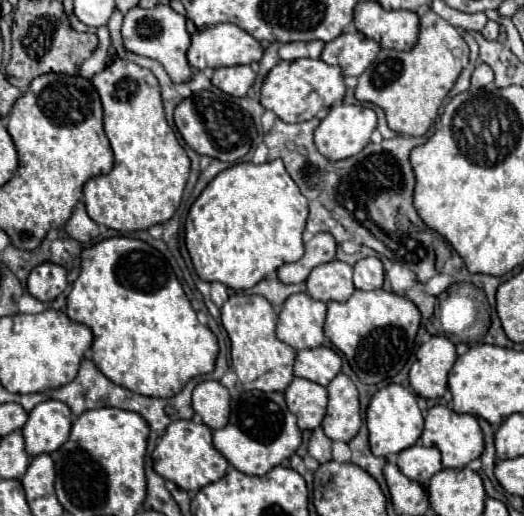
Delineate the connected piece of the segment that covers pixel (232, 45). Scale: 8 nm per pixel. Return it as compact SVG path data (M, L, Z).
M215 24L207 28L197 28L191 34L191 46L187 50L187 60L195 70L251 64L251 62L259 62L261 56L263 56L261 44L235 24Z

